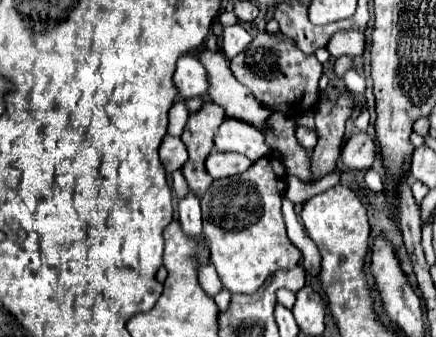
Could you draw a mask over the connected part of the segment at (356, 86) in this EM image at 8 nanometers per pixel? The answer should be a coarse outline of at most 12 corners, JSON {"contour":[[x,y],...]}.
{"contour":[[355,70],[344,75],[349,91],[365,97],[365,79]]}

